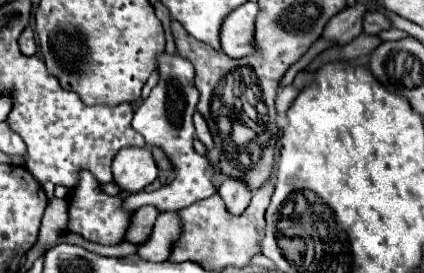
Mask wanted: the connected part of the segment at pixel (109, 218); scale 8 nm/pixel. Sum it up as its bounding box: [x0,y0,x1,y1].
[66,170,132,246]

